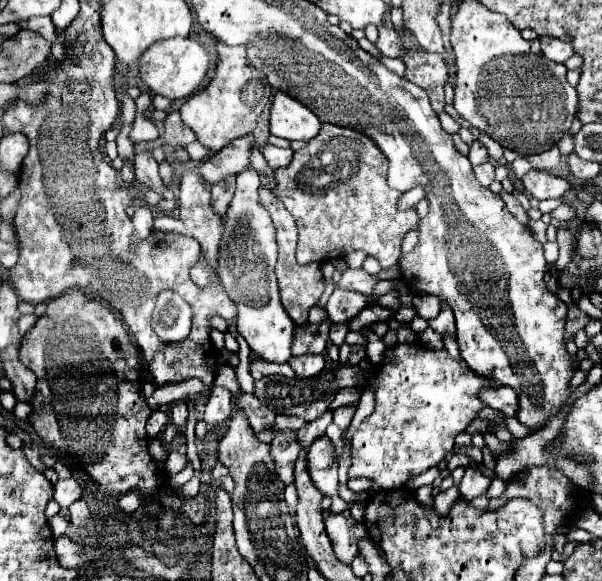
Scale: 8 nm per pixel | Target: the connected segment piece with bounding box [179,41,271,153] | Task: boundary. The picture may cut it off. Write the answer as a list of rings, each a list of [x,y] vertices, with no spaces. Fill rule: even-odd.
[[[215,41],[217,47],[217,67],[215,67],[215,77],[209,81],[209,85],[195,95],[191,95],[183,105],[181,105],[181,117],[183,123],[189,125],[197,139],[209,147],[213,153],[229,145],[231,141],[253,133],[259,115],[263,113],[265,105],[269,103],[271,91],[261,89],[259,83],[265,83],[261,79],[261,71],[251,67],[247,59],[247,47],[227,47],[223,41]]]

